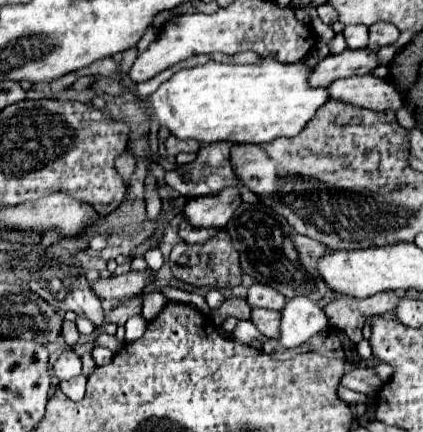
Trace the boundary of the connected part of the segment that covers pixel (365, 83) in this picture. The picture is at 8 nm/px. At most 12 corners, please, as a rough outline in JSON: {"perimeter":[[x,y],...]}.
{"perimeter":[[371,73],[333,81],[327,91],[371,111],[395,111],[401,93]]}

